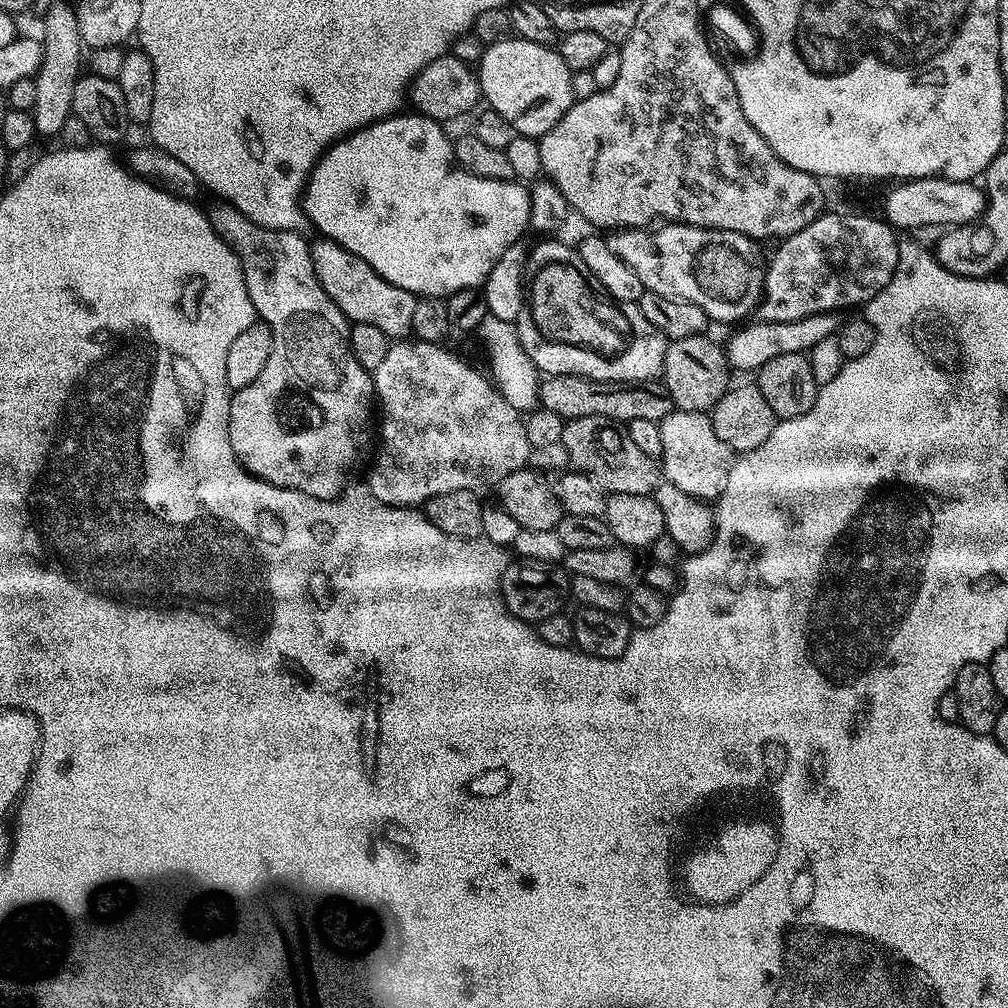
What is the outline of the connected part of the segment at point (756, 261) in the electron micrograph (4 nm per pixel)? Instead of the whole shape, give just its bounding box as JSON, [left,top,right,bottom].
[606,222,765,321]

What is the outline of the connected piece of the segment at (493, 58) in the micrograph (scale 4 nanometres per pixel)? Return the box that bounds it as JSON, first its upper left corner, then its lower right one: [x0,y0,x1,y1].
[478,38,574,138]

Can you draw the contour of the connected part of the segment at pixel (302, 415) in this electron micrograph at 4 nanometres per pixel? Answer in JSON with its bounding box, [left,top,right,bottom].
[207,204,374,502]

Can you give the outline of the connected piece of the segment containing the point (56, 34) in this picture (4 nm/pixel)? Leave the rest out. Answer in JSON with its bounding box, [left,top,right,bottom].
[31,6,82,138]

